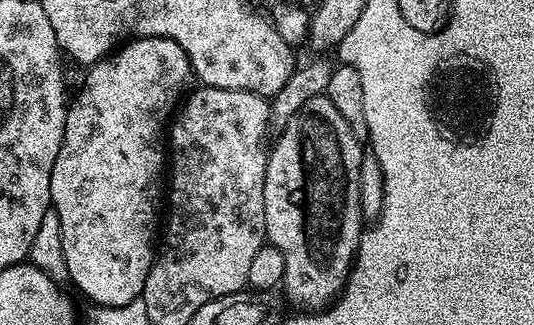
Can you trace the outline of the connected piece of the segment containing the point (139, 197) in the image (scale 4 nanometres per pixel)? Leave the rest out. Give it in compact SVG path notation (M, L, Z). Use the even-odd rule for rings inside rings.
M134 38L125 41L119 48L113 50L107 58L101 58L99 62L87 67L85 74L88 75L84 78L84 87L77 92L73 102L71 99L68 106L66 128L62 136L62 148L58 152L58 160L54 160L54 172L50 176L51 209L55 210L62 228L62 252L64 253L64 263L68 269L67 281L73 282L96 306L121 306L122 304L130 304L143 295L146 276L154 261L152 245L155 242L157 245L158 242L156 217L162 214L162 199L166 194L166 123L173 117L174 111L185 93L184 85L187 84L188 78L190 82L193 72L186 52L182 52L182 48L174 40L169 38Z

